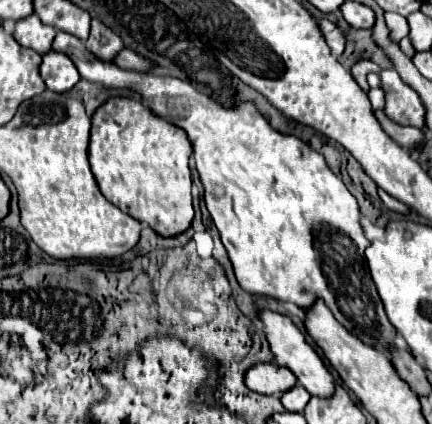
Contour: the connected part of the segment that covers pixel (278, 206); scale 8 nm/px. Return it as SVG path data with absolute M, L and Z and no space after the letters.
M58 32L52 49L66 52L76 62L84 80L102 84L110 90L130 90L142 100L150 100L150 110L156 116L168 120L174 126L180 126L186 132L194 150L192 156L196 170L204 186L206 208L220 232L222 244L234 266L236 280L246 292L272 296L280 302L288 300L300 308L310 306L314 298L322 298L336 320L354 332L362 342L372 344L378 350L388 350L394 328L384 314L380 296L366 266L364 250L370 246L370 242L364 238L362 226L358 222L358 202L348 192L344 182L328 168L320 152L312 150L298 136L274 130L258 112L254 102L232 102L230 106L224 106L208 94L198 92L188 80L172 76L164 78L152 72L122 70L114 62L94 58L80 38L66 32Z

